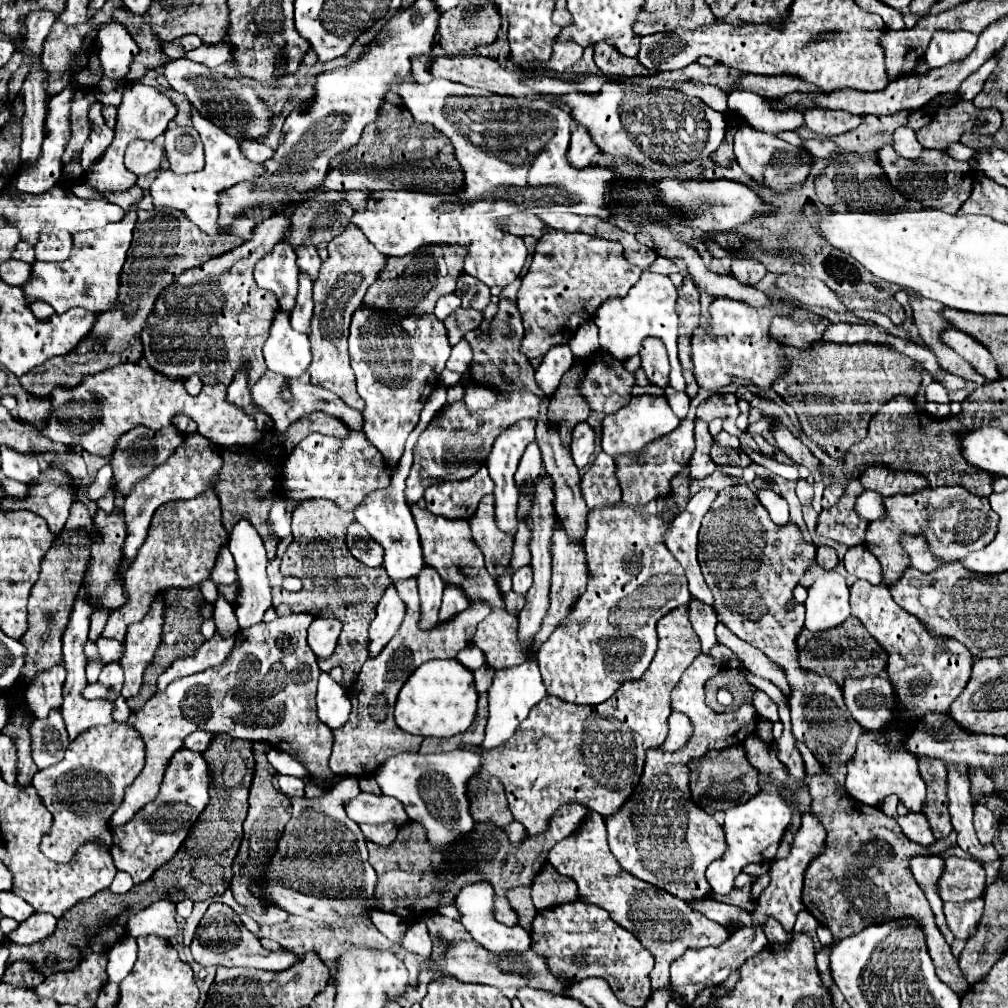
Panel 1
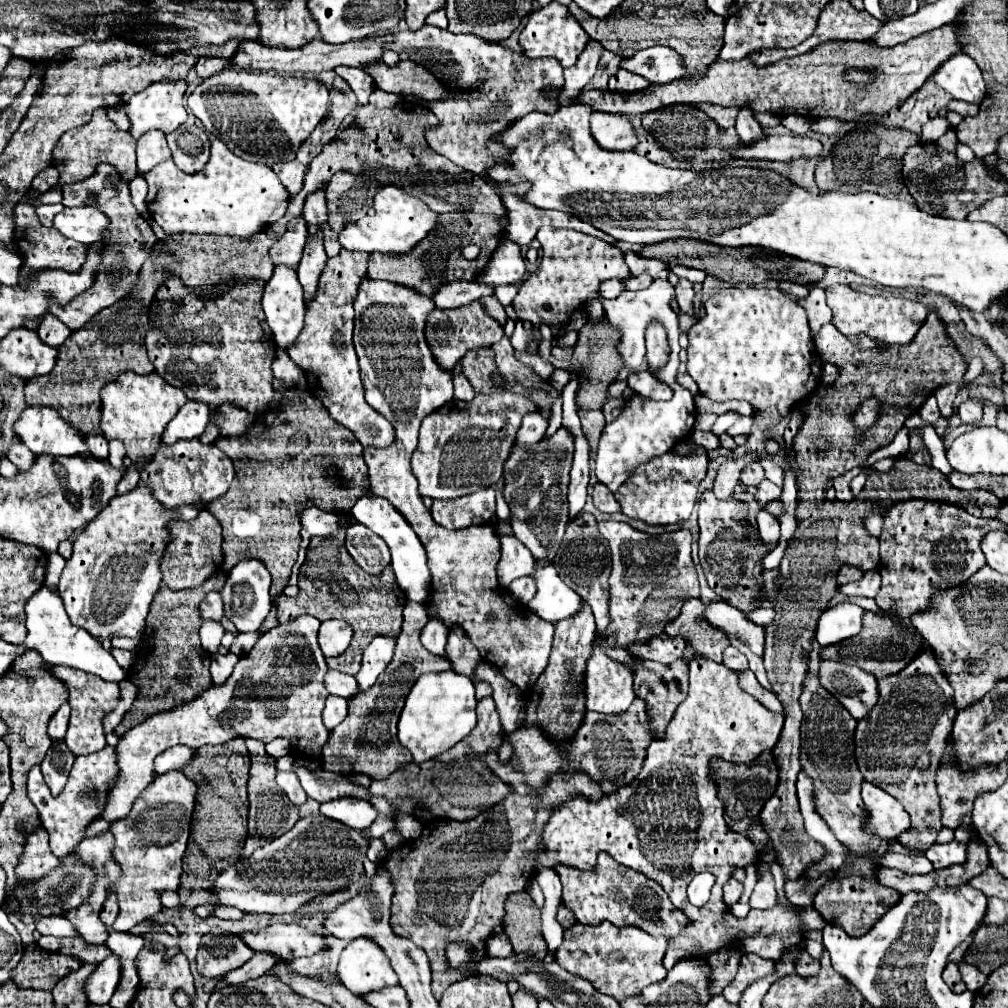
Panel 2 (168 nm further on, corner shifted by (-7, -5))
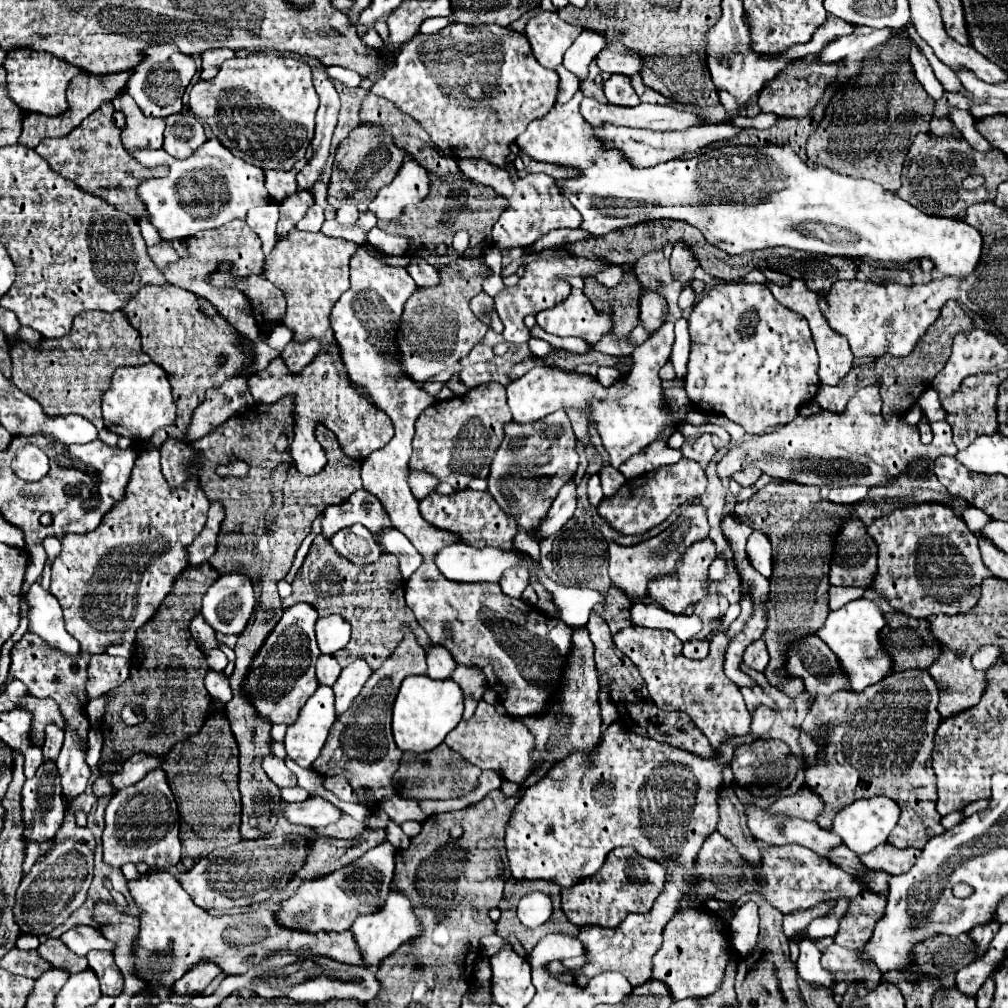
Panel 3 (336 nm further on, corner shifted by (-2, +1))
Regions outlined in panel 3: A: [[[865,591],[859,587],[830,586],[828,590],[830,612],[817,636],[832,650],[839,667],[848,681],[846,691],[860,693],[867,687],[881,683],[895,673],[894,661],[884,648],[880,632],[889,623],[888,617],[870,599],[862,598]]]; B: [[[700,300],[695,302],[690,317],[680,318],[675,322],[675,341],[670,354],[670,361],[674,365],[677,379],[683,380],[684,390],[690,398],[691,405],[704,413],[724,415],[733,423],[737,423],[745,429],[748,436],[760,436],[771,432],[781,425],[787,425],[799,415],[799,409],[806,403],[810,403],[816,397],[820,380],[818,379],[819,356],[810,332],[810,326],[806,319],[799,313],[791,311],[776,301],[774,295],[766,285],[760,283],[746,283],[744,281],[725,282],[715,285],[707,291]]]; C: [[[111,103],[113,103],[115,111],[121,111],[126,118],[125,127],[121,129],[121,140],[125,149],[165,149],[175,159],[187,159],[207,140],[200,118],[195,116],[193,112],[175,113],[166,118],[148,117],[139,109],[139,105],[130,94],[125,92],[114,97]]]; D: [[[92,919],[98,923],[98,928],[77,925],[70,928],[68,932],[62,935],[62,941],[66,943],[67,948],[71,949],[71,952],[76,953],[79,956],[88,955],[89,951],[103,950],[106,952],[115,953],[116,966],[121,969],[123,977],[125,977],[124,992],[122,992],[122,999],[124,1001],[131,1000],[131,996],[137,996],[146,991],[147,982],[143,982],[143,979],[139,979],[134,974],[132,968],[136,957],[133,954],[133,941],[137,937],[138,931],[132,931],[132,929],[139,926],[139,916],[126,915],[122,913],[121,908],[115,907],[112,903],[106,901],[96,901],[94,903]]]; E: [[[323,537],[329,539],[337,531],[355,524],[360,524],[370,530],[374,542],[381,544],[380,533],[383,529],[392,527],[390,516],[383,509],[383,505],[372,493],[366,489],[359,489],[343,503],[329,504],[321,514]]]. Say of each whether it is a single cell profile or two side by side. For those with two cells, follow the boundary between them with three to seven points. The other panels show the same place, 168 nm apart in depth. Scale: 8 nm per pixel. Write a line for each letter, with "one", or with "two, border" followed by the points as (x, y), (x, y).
A: two, border (861, 598), (855, 598), (835, 610), (830, 610)
B: two, border (687, 320), (689, 352), (683, 379)
C: two, border (165, 118), (162, 134), (163, 148)
D: two, border (97, 928), (100, 933), (114, 944), (115, 953)
E: one

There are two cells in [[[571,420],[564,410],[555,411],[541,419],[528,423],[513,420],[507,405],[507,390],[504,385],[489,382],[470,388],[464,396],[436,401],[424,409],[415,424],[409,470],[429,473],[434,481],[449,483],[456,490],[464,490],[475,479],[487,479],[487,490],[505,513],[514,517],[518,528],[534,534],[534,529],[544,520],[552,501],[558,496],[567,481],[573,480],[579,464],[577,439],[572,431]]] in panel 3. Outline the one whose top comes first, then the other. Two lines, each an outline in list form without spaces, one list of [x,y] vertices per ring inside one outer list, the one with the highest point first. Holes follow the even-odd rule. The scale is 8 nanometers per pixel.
[[[489,382],[470,388],[464,396],[455,396],[450,400],[436,401],[430,408],[424,409],[415,424],[412,440],[412,454],[409,459],[409,470],[429,473],[434,481],[449,483],[456,490],[464,490],[475,479],[487,479],[492,458],[503,441],[503,427],[513,420],[510,407],[507,405],[507,390],[504,385]]]
[[[564,410],[555,411],[528,423],[514,420],[504,424],[503,441],[496,449],[487,478],[487,490],[505,513],[514,517],[518,528],[534,534],[552,501],[567,481],[573,480],[579,464],[577,439]]]

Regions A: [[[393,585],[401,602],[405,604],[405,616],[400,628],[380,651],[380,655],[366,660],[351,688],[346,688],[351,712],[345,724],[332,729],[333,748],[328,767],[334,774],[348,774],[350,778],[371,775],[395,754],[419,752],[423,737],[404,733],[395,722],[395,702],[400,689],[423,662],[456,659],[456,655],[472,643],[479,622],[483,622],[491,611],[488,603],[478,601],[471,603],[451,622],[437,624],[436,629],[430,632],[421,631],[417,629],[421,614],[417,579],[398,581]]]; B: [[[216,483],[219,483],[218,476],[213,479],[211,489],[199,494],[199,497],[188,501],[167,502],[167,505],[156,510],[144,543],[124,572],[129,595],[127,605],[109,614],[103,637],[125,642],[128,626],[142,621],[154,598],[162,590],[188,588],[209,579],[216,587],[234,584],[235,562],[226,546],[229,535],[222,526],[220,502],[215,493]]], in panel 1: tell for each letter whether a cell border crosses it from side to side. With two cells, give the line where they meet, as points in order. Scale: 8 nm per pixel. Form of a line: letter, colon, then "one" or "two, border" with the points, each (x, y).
A: one
B: two, border (225, 546), (217, 553), (209, 574), (210, 578)

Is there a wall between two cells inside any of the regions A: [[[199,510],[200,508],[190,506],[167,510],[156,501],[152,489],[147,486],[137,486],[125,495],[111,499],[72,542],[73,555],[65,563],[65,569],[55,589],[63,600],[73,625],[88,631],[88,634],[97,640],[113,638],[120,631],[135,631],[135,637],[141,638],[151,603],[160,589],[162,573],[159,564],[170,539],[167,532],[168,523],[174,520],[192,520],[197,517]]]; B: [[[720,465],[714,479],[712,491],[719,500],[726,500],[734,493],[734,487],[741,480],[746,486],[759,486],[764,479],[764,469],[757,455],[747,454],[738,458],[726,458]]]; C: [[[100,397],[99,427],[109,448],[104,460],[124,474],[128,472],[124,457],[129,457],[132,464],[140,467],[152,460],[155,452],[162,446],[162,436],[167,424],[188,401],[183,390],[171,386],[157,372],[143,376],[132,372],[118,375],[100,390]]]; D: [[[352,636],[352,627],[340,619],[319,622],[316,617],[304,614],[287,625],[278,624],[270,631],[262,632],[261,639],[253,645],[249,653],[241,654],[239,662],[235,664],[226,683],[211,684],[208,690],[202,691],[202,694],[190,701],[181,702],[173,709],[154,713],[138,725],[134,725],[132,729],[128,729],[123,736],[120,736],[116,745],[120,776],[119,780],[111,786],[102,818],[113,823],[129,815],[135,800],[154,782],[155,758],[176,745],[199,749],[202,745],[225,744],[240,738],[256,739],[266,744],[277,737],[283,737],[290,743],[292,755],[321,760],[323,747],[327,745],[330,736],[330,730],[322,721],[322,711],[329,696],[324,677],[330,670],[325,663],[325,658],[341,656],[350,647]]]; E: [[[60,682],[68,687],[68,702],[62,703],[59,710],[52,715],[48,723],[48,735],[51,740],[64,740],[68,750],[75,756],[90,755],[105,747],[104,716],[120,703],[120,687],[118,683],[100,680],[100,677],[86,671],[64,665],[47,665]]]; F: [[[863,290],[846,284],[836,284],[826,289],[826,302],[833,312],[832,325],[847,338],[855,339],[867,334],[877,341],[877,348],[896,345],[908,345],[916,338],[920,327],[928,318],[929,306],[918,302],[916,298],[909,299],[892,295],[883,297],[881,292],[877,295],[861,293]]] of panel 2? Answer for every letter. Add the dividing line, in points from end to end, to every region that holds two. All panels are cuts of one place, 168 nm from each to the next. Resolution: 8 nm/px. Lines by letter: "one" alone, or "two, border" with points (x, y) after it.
A: one
B: two, border (758, 459), (751, 461), (739, 473), (740, 479)
C: two, border (108, 442), (113, 438), (118, 440), (124, 446), (127, 455)
D: two, border (321, 622), (317, 631), (317, 644), (325, 657)
E: two, border (68, 702), (70, 712), (64, 739)
F: one

